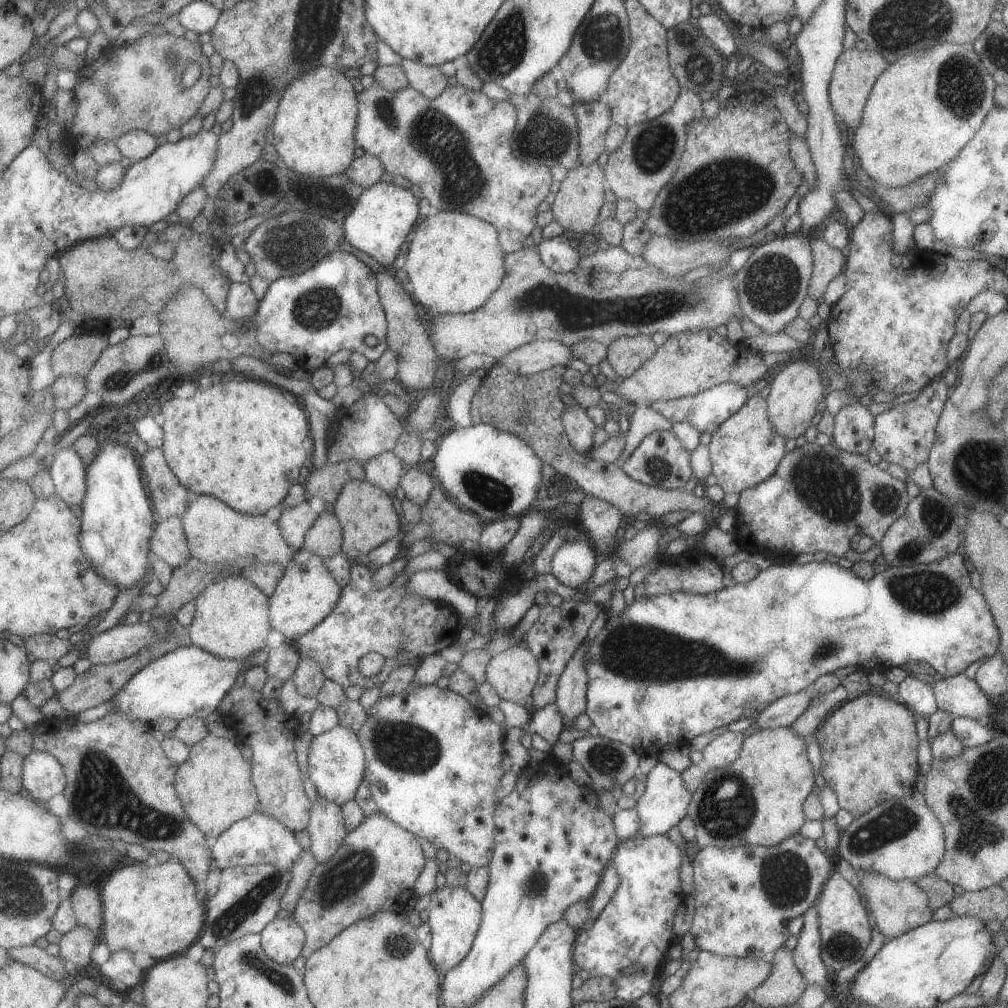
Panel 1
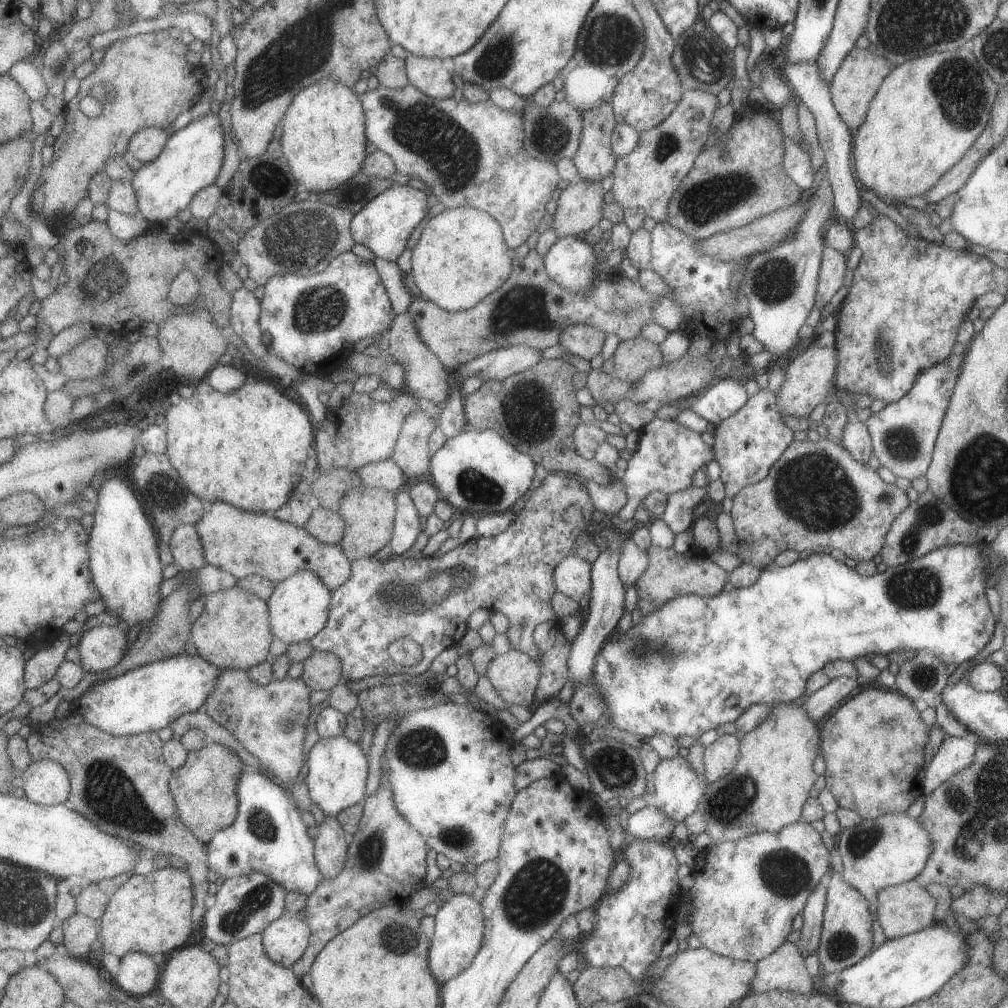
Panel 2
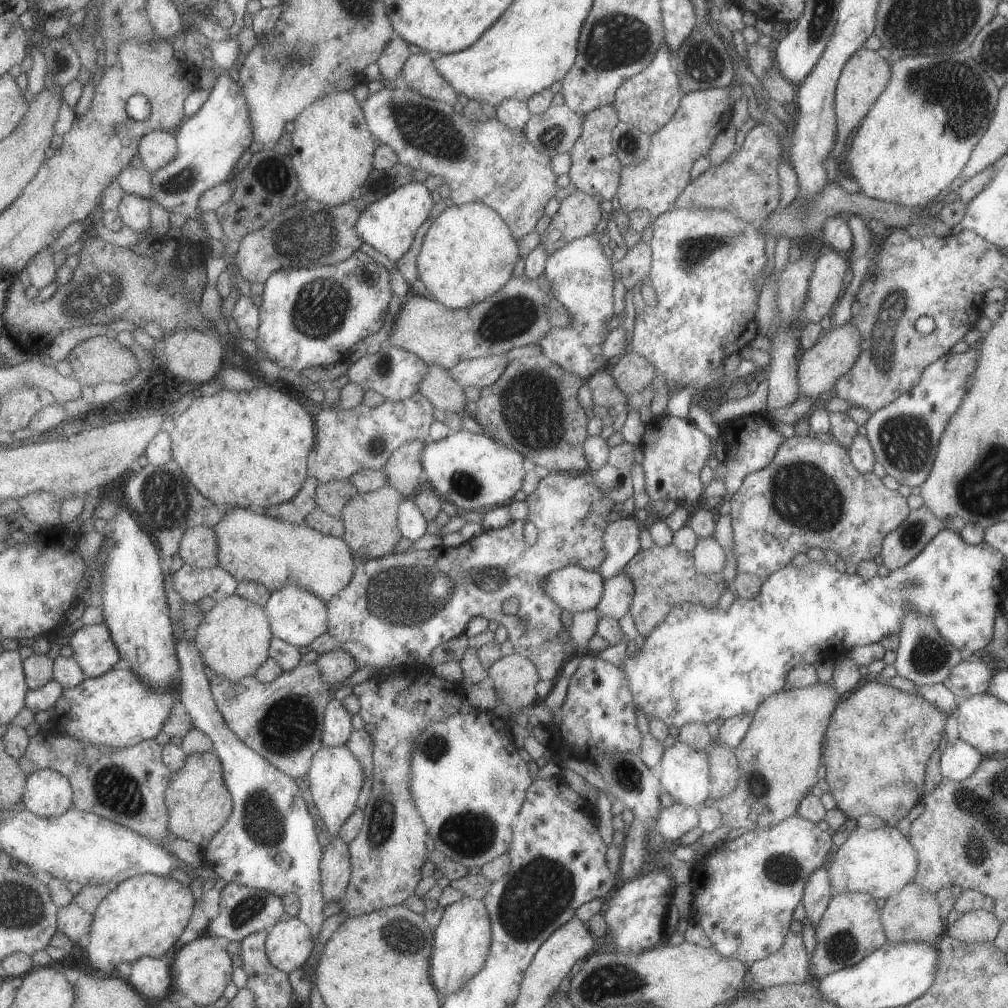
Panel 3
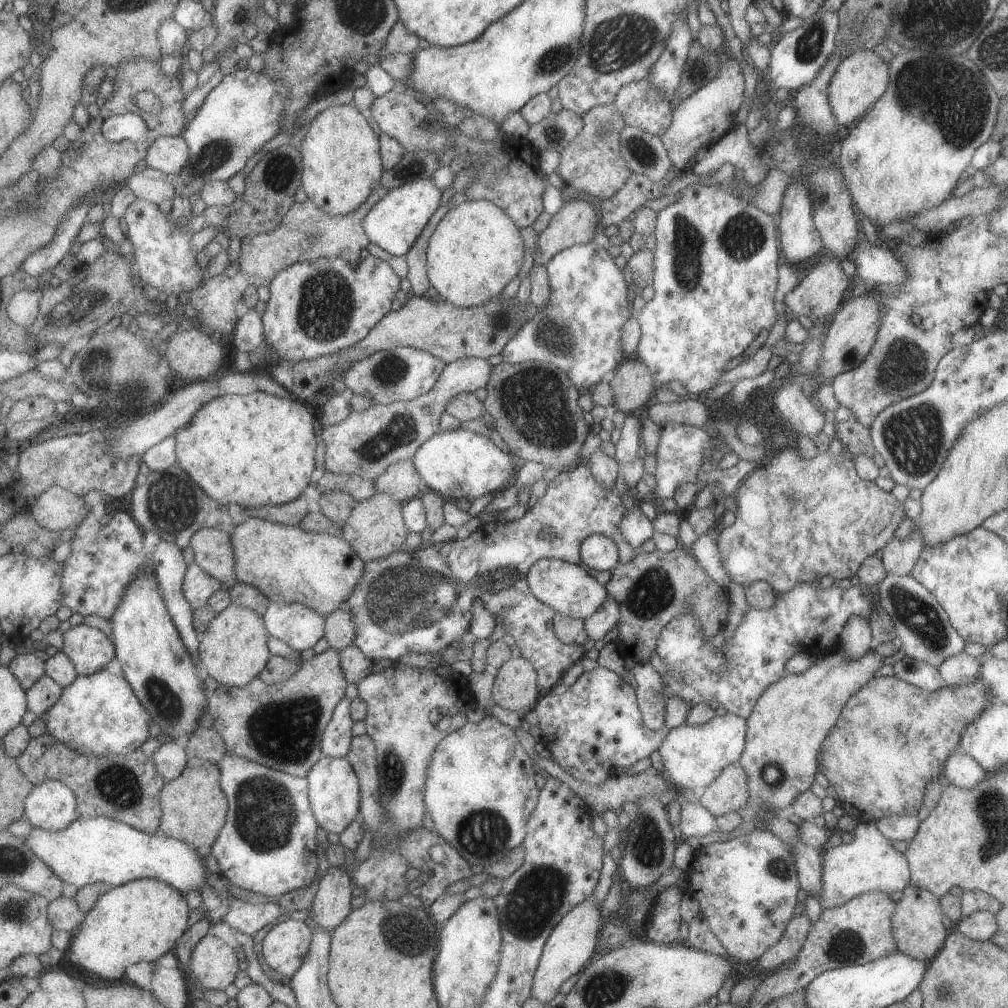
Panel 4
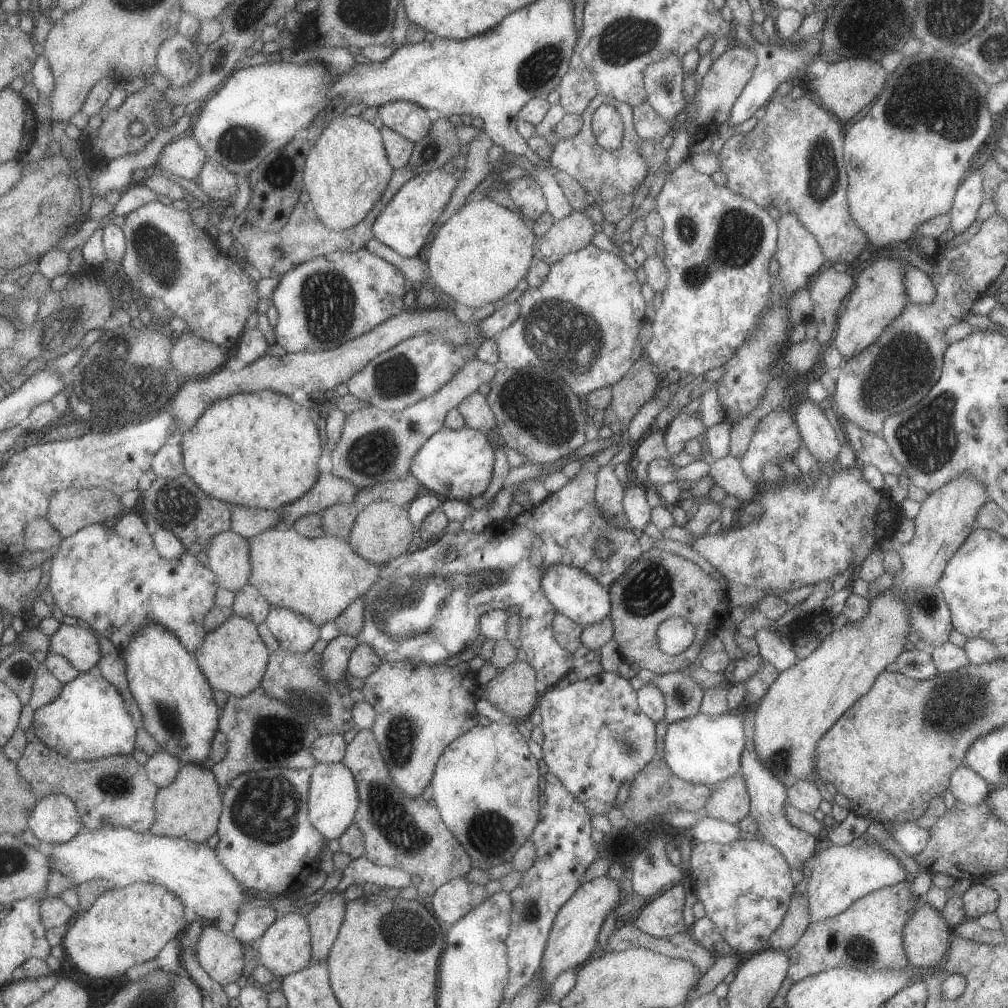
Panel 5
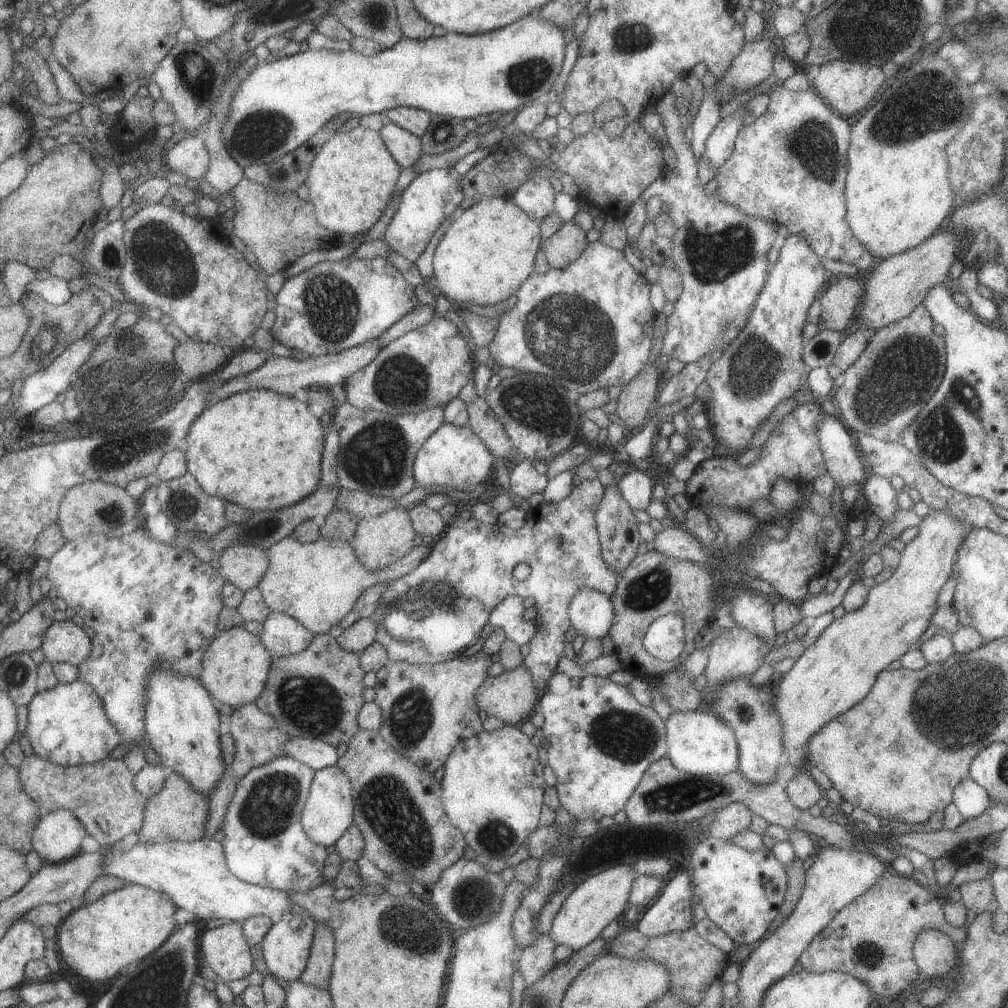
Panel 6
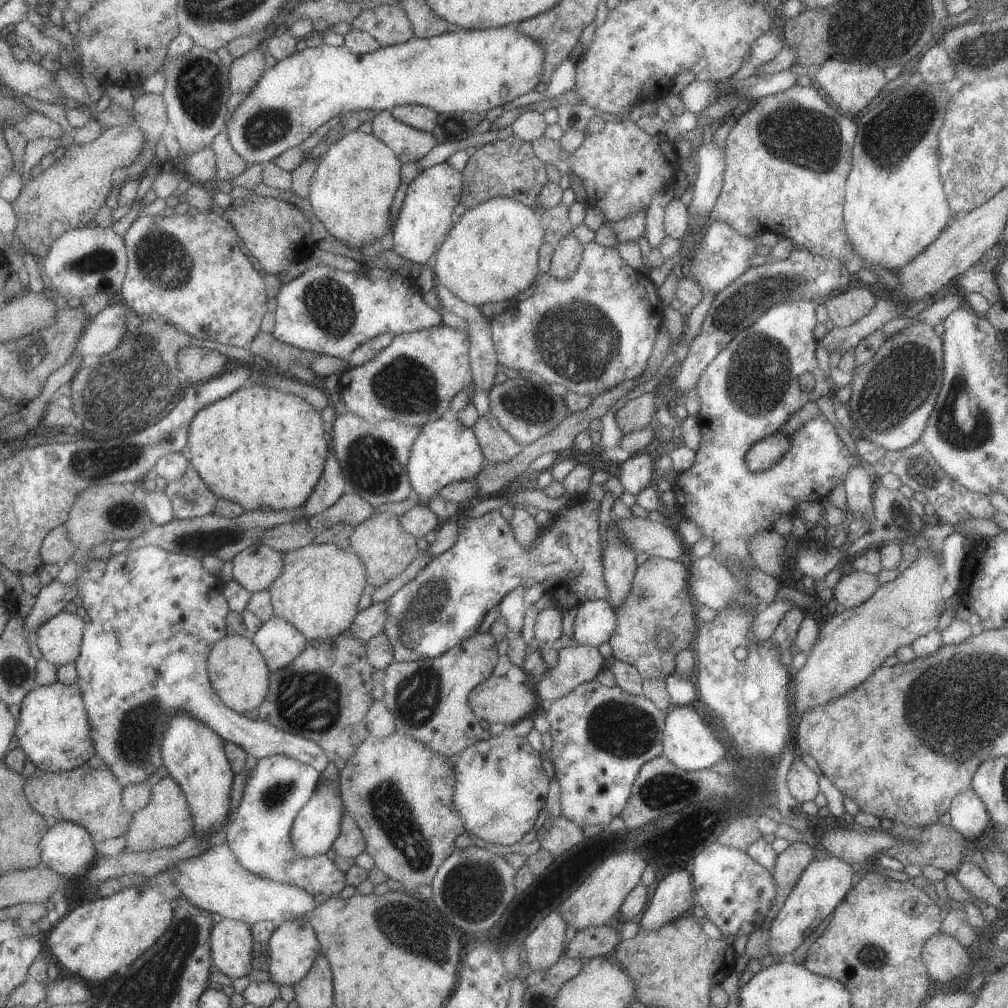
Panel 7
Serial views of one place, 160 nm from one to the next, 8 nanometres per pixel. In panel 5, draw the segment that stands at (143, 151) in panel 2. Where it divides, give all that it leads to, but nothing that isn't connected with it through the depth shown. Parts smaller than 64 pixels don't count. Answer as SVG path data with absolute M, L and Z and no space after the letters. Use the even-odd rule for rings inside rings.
M186 133L161 149L155 168L195 181L205 161L202 148Z

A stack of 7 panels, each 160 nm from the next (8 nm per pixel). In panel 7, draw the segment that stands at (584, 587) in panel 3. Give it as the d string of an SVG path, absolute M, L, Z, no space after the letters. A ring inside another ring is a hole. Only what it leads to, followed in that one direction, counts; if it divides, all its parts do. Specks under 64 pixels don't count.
M587 599L576 607L571 637L575 644L597 647L608 642L616 625L616 612L605 599Z

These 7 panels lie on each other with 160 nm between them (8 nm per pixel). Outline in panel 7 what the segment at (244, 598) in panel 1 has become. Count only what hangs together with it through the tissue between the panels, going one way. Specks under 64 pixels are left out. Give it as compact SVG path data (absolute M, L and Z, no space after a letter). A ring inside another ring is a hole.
M227 635L219 639L210 648L206 671L213 692L227 708L236 713L244 714L257 708L265 698L270 670L250 637Z

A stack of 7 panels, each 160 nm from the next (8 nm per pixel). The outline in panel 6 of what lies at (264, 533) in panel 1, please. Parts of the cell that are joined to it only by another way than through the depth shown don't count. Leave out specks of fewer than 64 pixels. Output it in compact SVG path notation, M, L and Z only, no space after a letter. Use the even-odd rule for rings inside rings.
M287 536L264 550L268 567L257 587L270 611L289 615L313 635L327 633L352 610L363 590L405 576L429 556L434 544L418 545L385 568L369 570L357 560L350 543L321 538L300 543L295 537Z

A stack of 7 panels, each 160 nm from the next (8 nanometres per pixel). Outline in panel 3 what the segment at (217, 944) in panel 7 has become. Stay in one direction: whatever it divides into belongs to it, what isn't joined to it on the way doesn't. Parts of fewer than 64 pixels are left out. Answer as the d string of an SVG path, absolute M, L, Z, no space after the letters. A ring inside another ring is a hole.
M203 934L175 950L170 965L172 991L182 992L185 995L185 1001L189 1004L213 1005L213 1002L222 995L225 986L231 983L231 971L233 969L225 949L214 944L211 935Z

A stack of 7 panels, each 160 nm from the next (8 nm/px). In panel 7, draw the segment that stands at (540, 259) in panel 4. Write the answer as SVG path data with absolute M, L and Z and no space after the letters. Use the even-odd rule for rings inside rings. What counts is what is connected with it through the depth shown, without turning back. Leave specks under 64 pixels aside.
M569 232L553 247L547 274L554 279L568 279L577 270L581 257L582 244Z

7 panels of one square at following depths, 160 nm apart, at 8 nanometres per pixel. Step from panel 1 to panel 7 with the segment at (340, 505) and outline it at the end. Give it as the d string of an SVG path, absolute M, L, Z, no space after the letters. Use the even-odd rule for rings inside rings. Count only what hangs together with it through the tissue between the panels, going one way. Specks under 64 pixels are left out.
M373 512L354 527L348 538L349 550L355 553L361 559L361 564L365 566L367 587L380 587L401 574L419 553L415 539L405 532L398 518L389 513Z

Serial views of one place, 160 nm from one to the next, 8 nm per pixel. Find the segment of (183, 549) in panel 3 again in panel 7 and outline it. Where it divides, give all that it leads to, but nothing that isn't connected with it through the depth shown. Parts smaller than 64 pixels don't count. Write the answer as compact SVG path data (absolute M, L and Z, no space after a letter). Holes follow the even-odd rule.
M261 544L244 548L235 553L234 557L230 560L232 562L233 579L250 593L268 590L269 585L281 574L282 555L279 550Z

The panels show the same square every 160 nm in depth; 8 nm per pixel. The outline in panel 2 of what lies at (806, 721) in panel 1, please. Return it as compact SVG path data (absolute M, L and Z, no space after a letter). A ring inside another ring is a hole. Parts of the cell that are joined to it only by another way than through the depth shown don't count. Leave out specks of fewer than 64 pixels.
M837 677L827 681L825 686L806 696L803 706L808 717L817 722L823 716L831 714L860 682L858 677Z

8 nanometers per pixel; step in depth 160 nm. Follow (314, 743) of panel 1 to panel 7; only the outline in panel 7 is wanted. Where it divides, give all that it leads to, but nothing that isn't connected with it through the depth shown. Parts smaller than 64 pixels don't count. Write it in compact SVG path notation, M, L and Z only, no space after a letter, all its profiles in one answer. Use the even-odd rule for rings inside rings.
M332 761L320 772L319 779L322 780L322 784L317 785L309 800L301 807L290 828L293 850L304 857L325 855L339 834L340 818L345 811L338 794L338 770Z

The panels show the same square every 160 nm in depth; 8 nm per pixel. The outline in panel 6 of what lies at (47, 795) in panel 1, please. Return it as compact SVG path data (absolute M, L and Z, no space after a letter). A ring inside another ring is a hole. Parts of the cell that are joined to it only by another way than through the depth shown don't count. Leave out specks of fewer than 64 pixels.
M59 808L42 812L41 818L34 832L34 850L41 858L46 859L47 863L62 863L81 854L81 842L87 836L88 830L75 812Z

